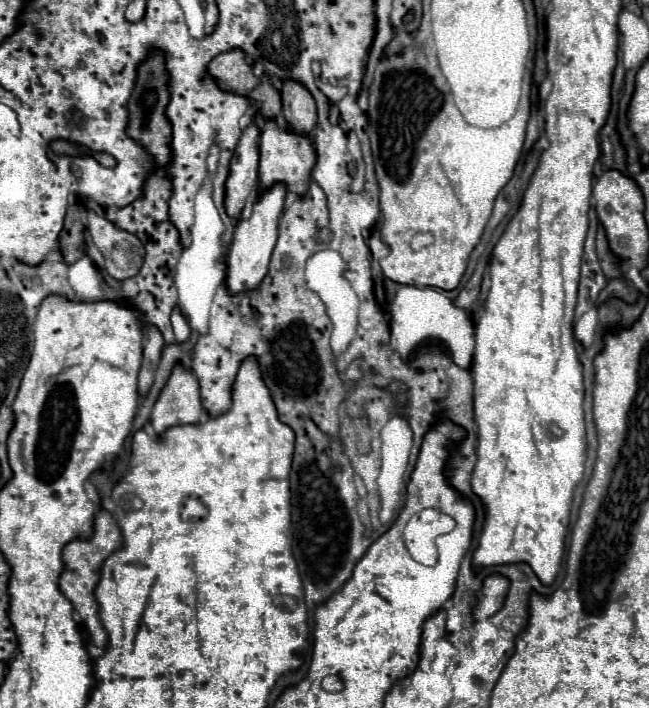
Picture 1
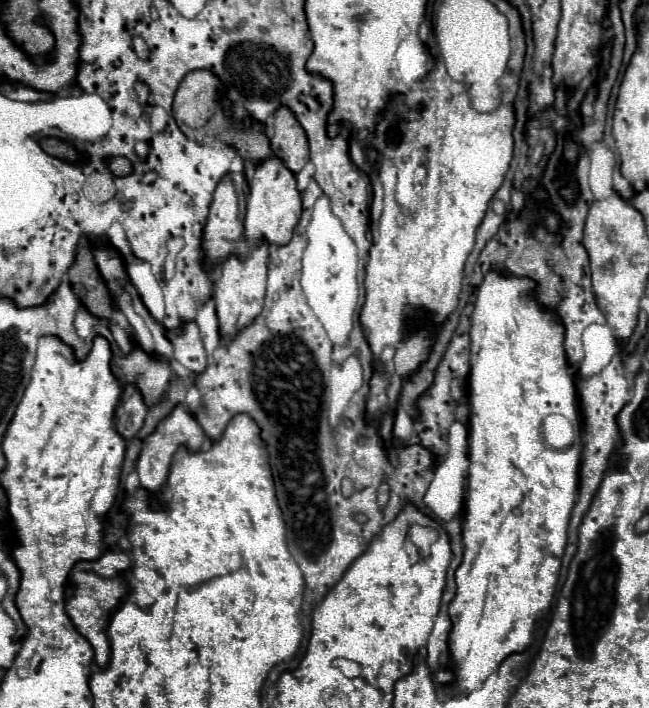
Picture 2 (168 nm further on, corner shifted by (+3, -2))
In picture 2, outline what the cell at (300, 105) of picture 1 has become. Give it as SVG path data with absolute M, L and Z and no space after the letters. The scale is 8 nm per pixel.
M282 107L274 113L274 123L276 123L276 131L274 131L274 137L270 139L272 153L274 153L274 157L282 159L282 163L294 175L298 175L310 159L306 133L300 127L300 123L296 121L296 117L286 107Z

